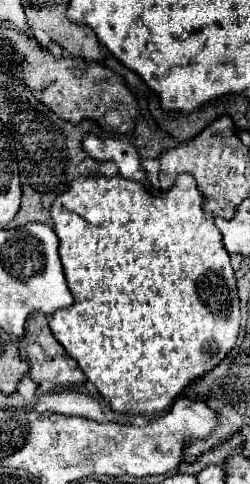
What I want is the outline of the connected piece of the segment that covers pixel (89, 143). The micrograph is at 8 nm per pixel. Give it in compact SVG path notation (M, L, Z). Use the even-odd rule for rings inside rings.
M86 135L82 145L88 151L88 155L92 155L96 161L114 161L120 167L118 171L120 177L140 181L148 191L152 191L146 169L142 165L142 157L132 143L115 138L100 139L96 135Z

